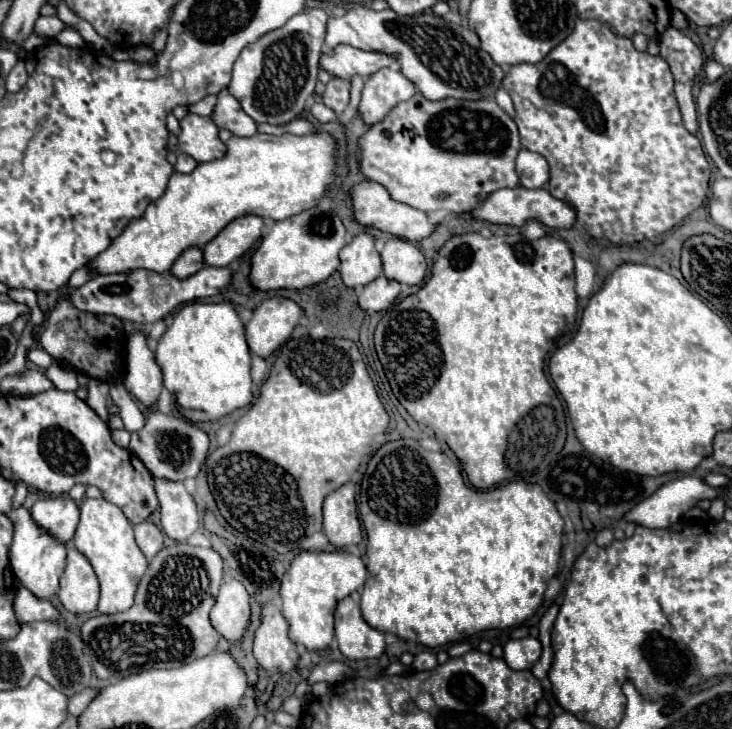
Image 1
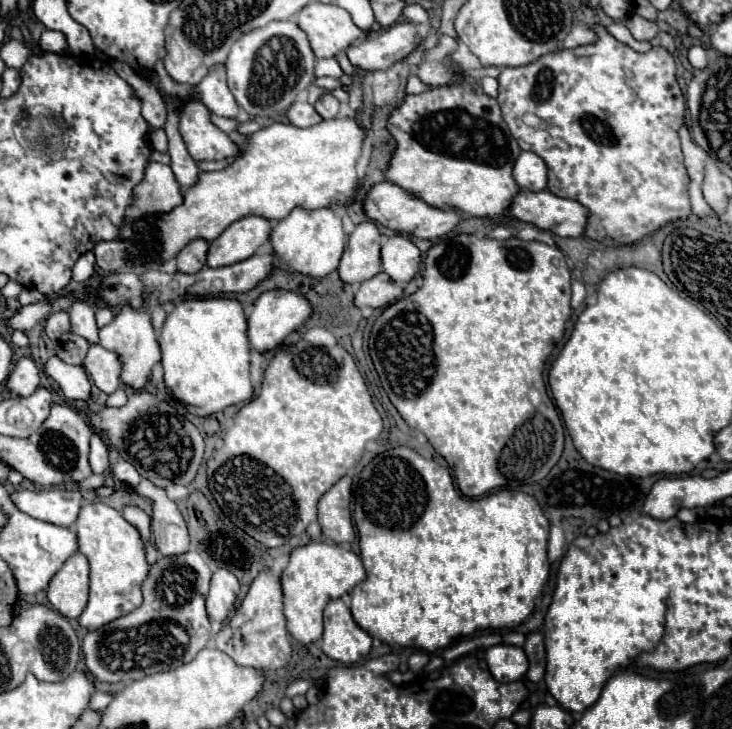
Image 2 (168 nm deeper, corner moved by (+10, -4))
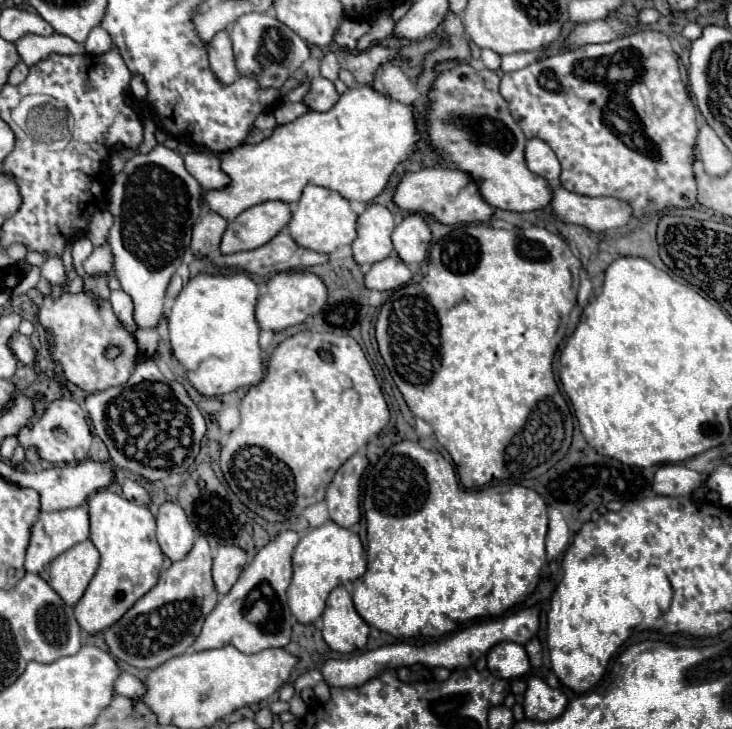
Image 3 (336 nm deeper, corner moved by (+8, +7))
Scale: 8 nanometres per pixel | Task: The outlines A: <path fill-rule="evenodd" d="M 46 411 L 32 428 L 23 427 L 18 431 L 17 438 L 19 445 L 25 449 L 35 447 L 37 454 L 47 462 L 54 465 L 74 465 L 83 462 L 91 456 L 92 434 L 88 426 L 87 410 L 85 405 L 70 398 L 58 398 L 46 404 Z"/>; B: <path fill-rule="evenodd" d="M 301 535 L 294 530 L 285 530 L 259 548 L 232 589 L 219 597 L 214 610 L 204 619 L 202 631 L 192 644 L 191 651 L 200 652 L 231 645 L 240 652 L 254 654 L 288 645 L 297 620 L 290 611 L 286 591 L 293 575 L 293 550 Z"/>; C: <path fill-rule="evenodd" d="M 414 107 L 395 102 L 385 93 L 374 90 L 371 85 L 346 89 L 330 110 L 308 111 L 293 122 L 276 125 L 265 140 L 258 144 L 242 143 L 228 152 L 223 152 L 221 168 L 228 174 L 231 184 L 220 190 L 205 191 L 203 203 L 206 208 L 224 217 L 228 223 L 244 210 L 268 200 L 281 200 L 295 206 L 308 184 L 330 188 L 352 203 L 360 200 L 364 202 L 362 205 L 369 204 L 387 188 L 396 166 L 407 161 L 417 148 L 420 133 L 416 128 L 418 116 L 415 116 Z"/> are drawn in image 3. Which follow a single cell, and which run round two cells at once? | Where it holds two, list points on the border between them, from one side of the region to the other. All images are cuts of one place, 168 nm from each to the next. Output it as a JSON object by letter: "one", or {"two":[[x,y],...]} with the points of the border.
{"A":"one","B":"one","C":"one"}

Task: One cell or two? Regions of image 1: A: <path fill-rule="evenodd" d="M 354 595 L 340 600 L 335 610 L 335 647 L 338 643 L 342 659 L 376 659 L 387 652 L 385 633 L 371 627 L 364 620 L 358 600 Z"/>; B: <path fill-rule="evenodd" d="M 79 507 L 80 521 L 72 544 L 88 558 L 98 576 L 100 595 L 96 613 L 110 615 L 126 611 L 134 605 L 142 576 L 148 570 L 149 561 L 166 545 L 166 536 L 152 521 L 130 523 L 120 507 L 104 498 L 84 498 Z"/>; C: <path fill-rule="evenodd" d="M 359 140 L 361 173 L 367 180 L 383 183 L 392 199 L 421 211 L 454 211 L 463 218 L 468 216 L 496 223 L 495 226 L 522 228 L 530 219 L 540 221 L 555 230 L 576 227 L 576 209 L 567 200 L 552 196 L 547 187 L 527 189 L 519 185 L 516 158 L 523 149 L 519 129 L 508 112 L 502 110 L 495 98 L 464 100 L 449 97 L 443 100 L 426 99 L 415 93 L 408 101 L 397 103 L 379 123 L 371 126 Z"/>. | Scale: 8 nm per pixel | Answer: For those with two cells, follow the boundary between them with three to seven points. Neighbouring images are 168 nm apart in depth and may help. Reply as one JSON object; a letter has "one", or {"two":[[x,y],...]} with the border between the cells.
{"A":"one","B":{"two":[[133,524],[136,544],[148,561]]},"C":{"two":[[518,183],[513,187],[495,190],[469,215]]}}

